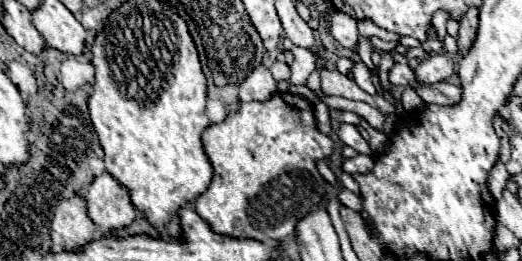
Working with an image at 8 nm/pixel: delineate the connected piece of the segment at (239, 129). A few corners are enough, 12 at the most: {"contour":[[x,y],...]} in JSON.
{"contour":[[241,102],[201,140],[193,208],[217,234],[283,240],[325,196],[313,104]]}

